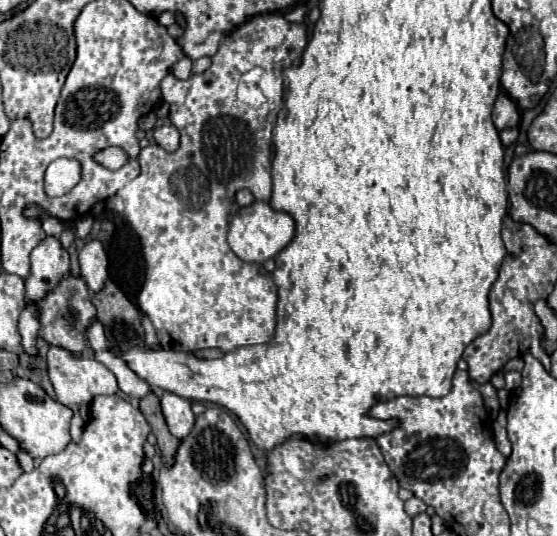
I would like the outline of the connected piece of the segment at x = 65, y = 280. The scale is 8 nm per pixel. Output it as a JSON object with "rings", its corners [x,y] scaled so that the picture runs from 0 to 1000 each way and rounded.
{"rings":[[[118,509],[108,521],[108,532],[101,539],[90,539],[83,554],[61,565],[68,576],[68,599],[72,599],[72,632],[79,632],[86,644],[111,647],[133,662],[151,662],[158,659],[158,632],[154,618],[162,603],[172,591],[172,573],[162,562],[162,543],[158,532],[151,528],[147,517],[136,517],[129,509]]]}

